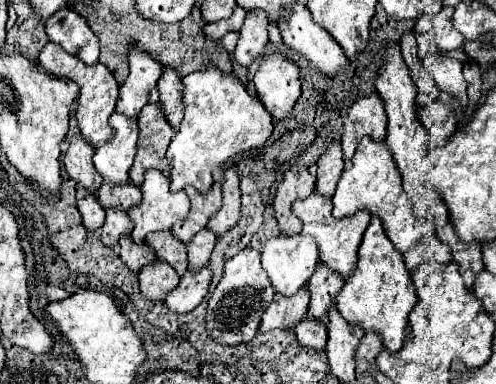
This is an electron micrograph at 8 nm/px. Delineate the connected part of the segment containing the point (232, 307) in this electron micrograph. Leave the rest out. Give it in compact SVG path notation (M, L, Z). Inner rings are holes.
M252 248L240 250L234 258L230 258L224 266L224 276L218 282L206 312L206 330L208 334L228 346L236 346L242 342L250 342L254 338L256 328L260 326L260 316L266 310L274 296L274 288L268 280L268 274L260 266L260 252Z

